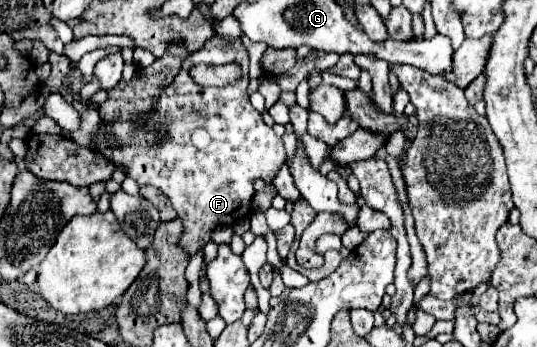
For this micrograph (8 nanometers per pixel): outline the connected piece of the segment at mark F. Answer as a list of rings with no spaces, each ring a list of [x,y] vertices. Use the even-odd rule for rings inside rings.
[[[213,37],[183,63],[175,81],[161,93],[155,115],[101,123],[97,137],[93,137],[93,145],[103,157],[123,165],[139,185],[153,185],[169,197],[185,225],[181,245],[189,255],[195,255],[199,247],[209,241],[209,233],[215,227],[233,225],[237,219],[247,217],[255,195],[253,183],[257,179],[271,181],[285,163],[283,141],[263,123],[261,113],[249,103],[247,73],[249,57],[241,41],[237,39],[233,47],[225,49],[221,47],[221,41]],[[199,63],[235,63],[243,73],[237,83],[225,87],[201,87],[189,75],[189,69]]]

